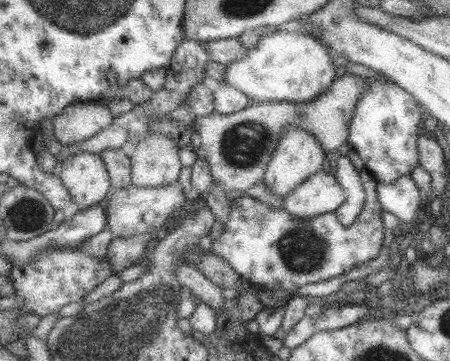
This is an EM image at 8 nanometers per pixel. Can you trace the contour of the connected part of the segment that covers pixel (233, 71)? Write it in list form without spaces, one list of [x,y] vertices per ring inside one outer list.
[[[269,30],[260,35],[254,49],[245,57],[226,65],[222,82],[229,82],[252,102],[305,102],[315,99],[335,79],[331,53],[317,38],[299,31]]]

